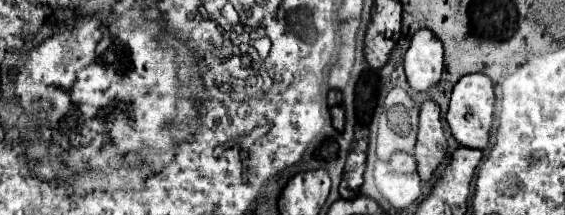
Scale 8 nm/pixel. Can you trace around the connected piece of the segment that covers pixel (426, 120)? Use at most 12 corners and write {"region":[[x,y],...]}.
{"region":[[420,107],[416,141],[418,175],[430,181],[446,157],[440,107]]}

